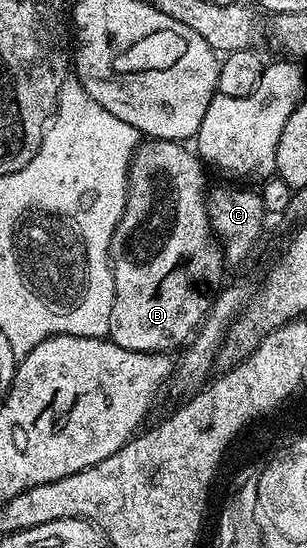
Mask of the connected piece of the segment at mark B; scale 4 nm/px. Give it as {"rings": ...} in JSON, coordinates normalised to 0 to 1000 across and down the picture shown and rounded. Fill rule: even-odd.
{"rings":[[[479,255],[427,288],[427,314],[414,321],[414,378],[362,432],[375,546],[362,557],[355,617],[394,635],[433,642],[580,641],[661,593],[661,582],[687,566],[691,549],[720,522],[713,513],[726,507],[733,473],[674,392],[681,338],[661,319],[668,303],[603,268],[596,259]]]}

